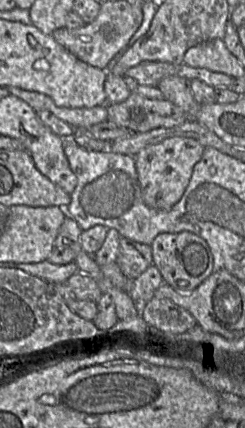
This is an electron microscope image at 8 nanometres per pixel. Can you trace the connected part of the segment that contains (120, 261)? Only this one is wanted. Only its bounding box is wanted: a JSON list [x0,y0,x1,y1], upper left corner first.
[116,236,153,281]

